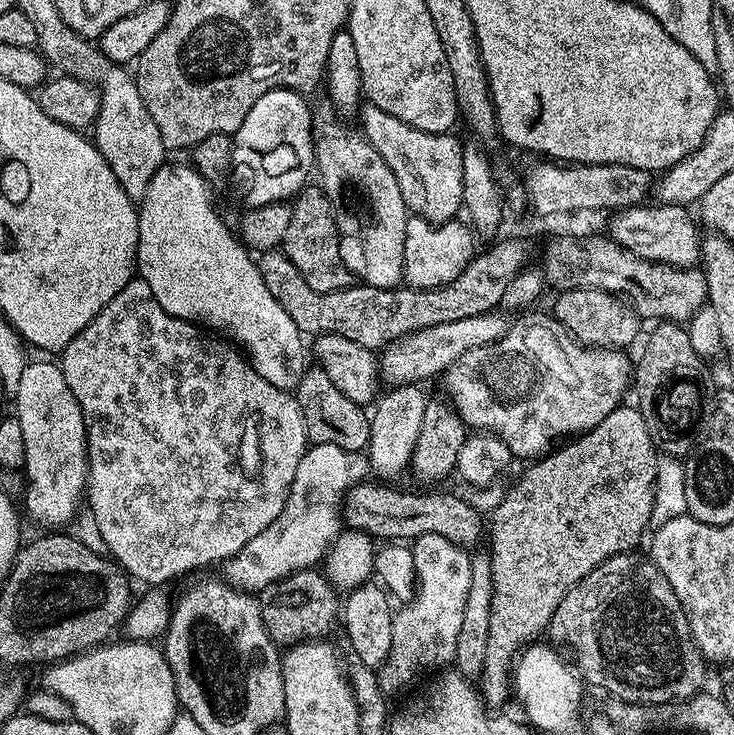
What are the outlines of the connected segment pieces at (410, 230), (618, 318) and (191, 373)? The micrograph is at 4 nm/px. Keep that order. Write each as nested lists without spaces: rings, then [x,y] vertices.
[[[409,215],[406,222],[403,279],[403,283],[407,287],[441,288],[454,282],[454,278],[458,278],[458,274],[462,274],[462,270],[466,270],[478,245],[472,241],[473,229],[467,223],[465,223],[466,225],[460,223],[459,219],[455,219],[447,220],[445,224],[432,224],[421,216]]]
[[[570,288],[561,291],[557,296],[560,297],[557,298],[556,305],[550,308],[551,315],[581,344],[594,348],[624,350],[629,347],[627,344],[635,342],[642,320],[623,296],[597,288]]]
[[[134,278],[112,301],[96,315],[67,346],[65,346],[58,363],[70,386],[70,394],[78,398],[82,418],[86,426],[88,439],[88,487],[86,489],[86,508],[92,511],[92,520],[96,523],[96,532],[105,544],[107,555],[115,560],[133,581],[141,580],[144,586],[164,586],[167,580],[180,576],[183,572],[192,572],[195,568],[204,568],[207,564],[219,565],[234,554],[238,554],[278,514],[288,497],[298,462],[302,462],[304,453],[310,447],[308,431],[304,425],[304,415],[300,404],[292,392],[278,386],[270,386],[252,369],[247,359],[231,343],[225,342],[219,335],[197,326],[191,320],[166,314],[162,306],[150,294],[150,286],[139,278]]]

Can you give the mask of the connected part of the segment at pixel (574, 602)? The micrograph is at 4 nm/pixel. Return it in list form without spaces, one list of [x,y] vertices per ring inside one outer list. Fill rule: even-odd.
[[[623,552],[606,558],[606,562],[590,570],[590,574],[586,574],[586,578],[582,578],[582,582],[575,584],[566,598],[558,602],[558,610],[548,623],[546,636],[553,645],[565,644],[573,648],[579,675],[589,685],[592,683],[596,688],[605,688],[610,695],[617,696],[617,701],[658,705],[680,702],[705,687],[706,661],[690,634],[686,614],[670,582],[666,582],[664,571],[651,559],[644,557],[643,560],[636,555]]]

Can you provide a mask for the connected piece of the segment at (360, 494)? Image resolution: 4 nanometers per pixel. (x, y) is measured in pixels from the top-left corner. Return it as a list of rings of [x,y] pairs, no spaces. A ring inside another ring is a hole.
[[[361,481],[349,489],[342,512],[343,523],[349,529],[364,531],[380,542],[412,542],[417,536],[433,532],[442,534],[442,538],[465,550],[475,549],[475,544],[483,536],[485,539],[485,517],[471,499],[464,497],[463,500],[452,492],[424,492],[421,496],[415,496],[412,492],[403,492],[400,488],[382,488],[373,482]]]

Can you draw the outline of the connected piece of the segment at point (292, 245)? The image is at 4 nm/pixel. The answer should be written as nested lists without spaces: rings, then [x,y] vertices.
[[[305,186],[296,193],[290,214],[290,226],[286,229],[286,238],[282,245],[282,251],[294,266],[298,266],[298,274],[306,278],[306,283],[310,285],[310,290],[319,292],[341,292],[343,288],[353,287],[354,277],[352,271],[342,262],[340,253],[340,232],[336,228],[336,218],[334,215],[334,205],[323,190],[323,187]]]

